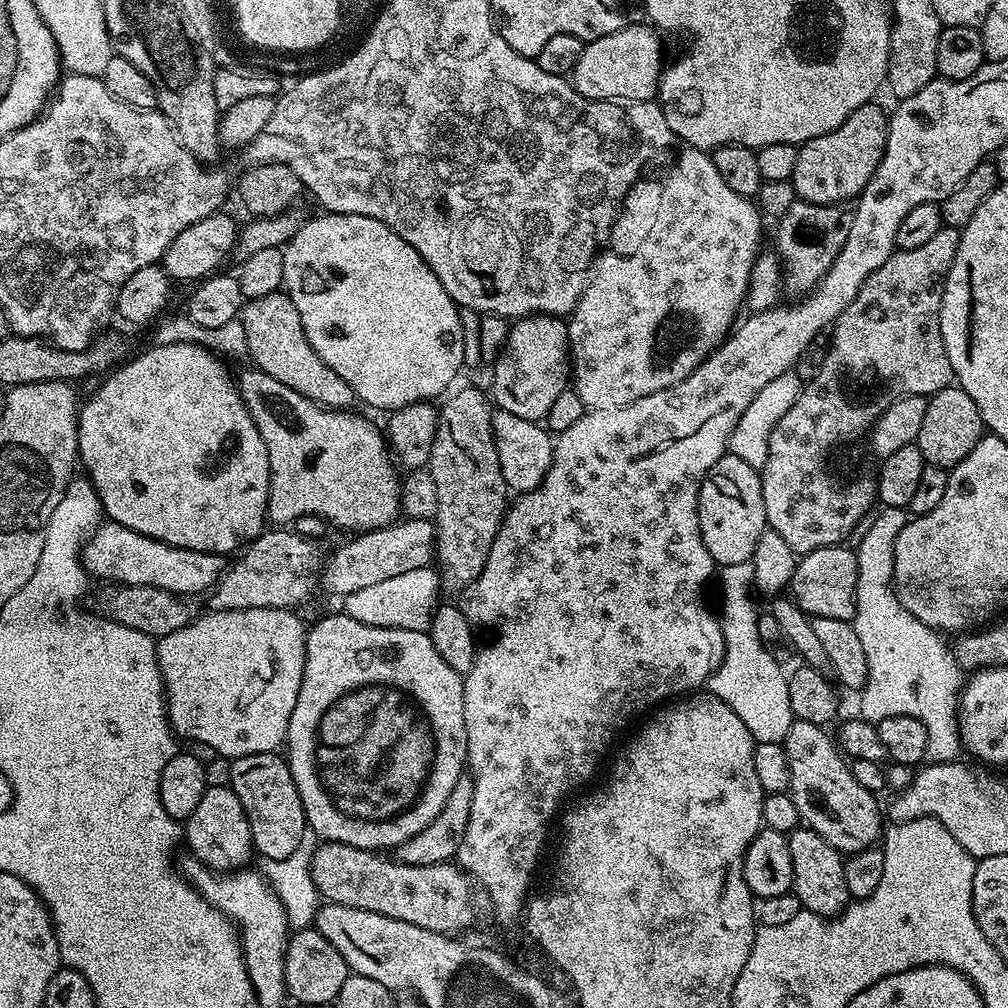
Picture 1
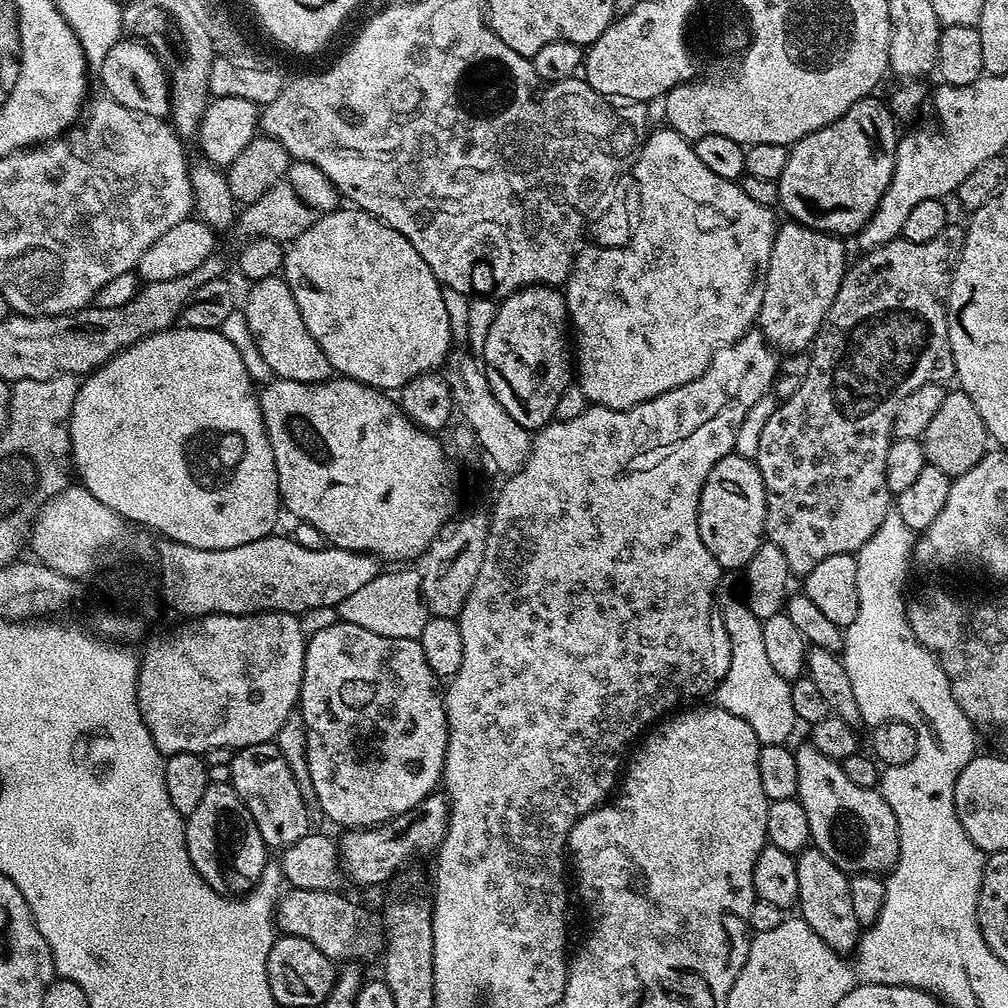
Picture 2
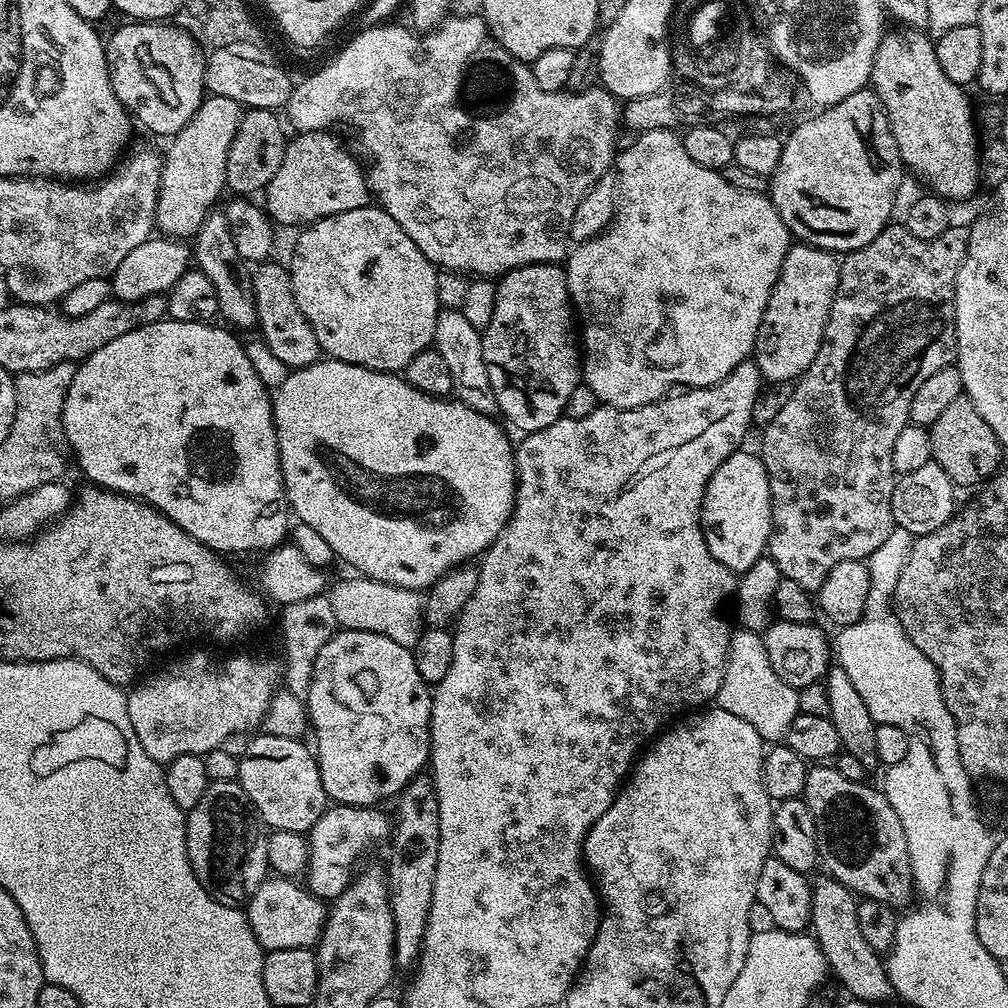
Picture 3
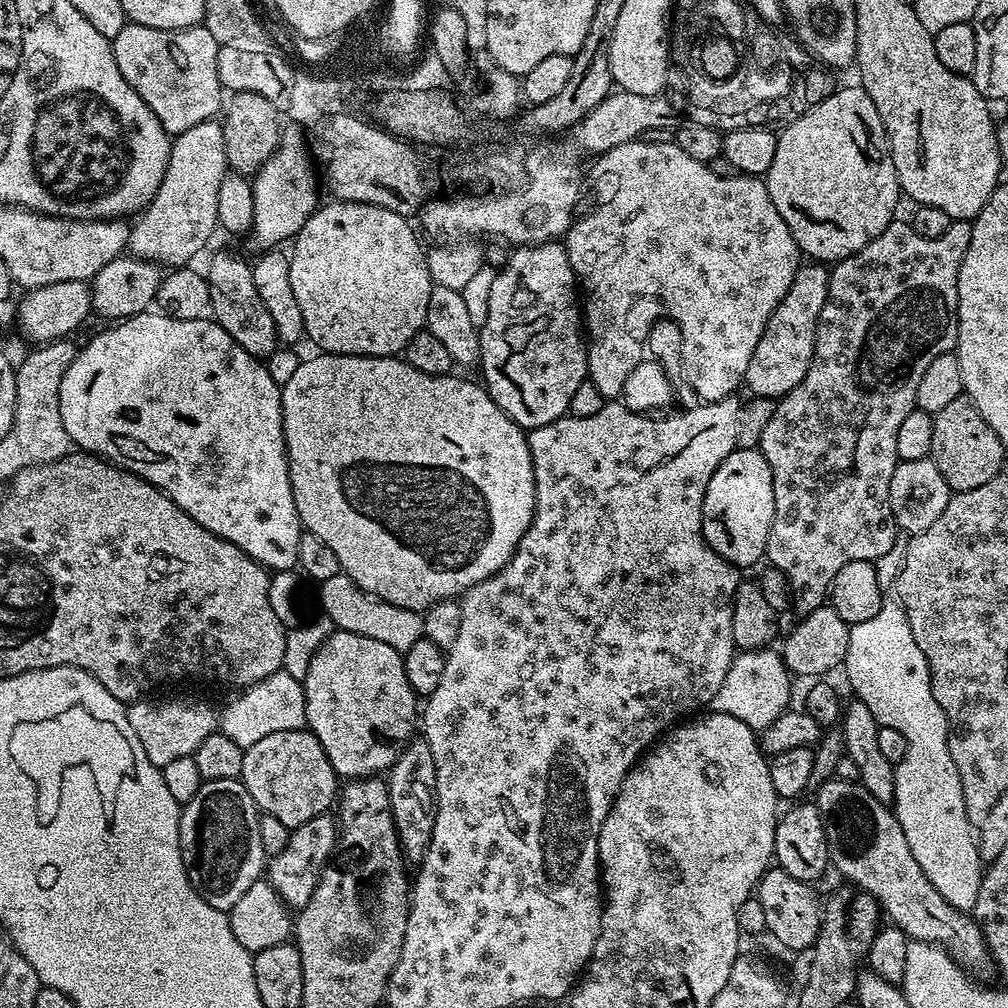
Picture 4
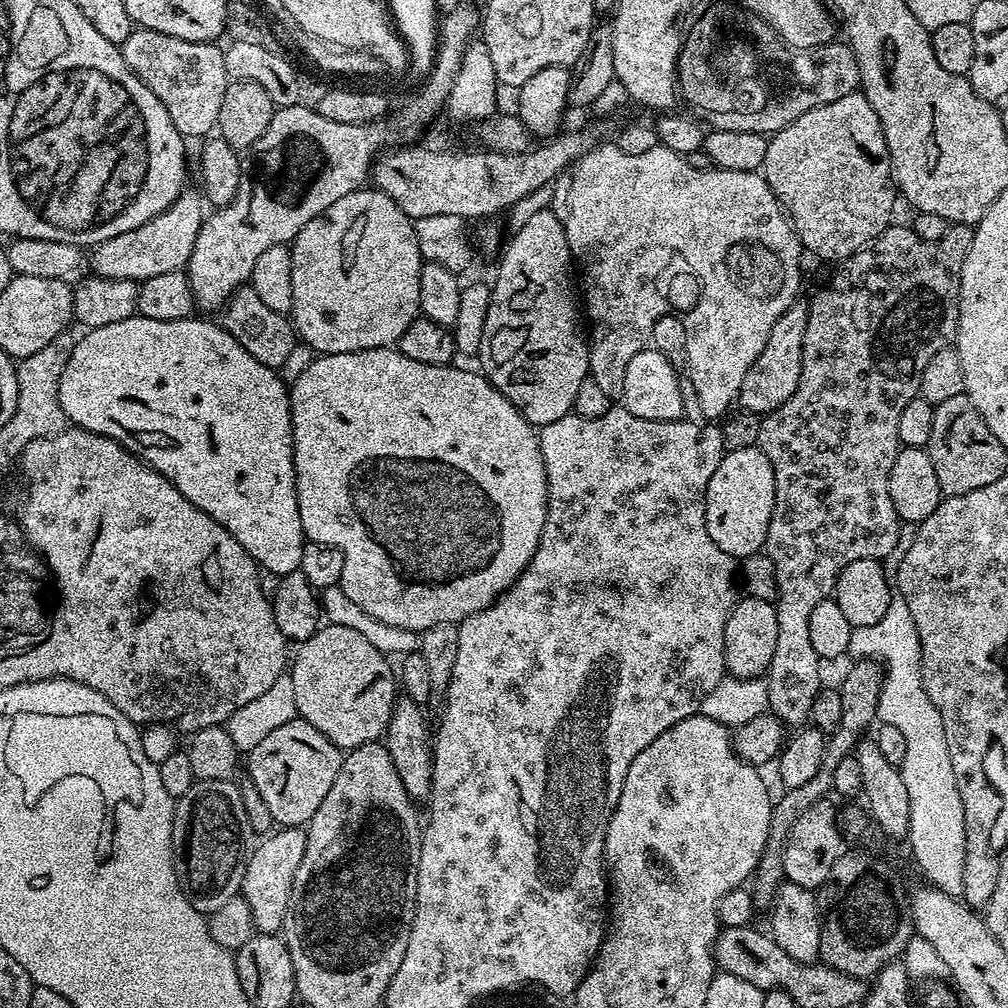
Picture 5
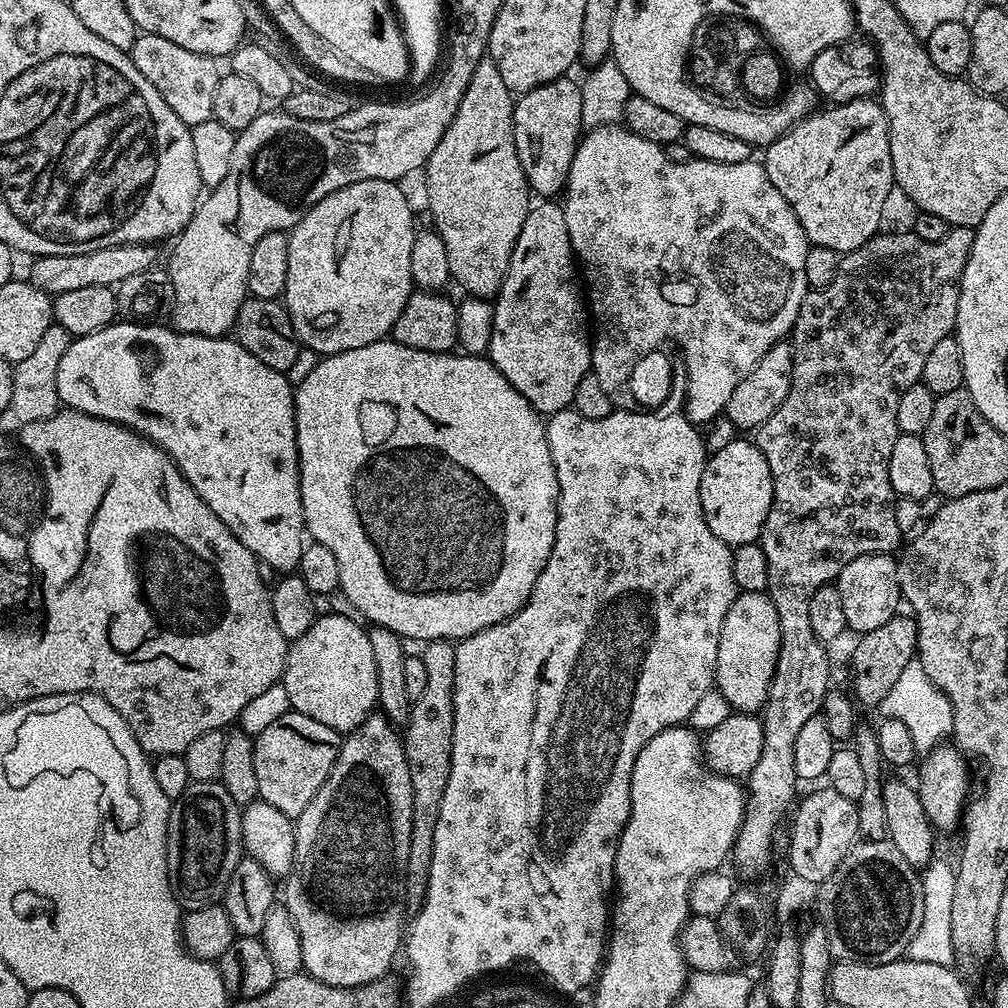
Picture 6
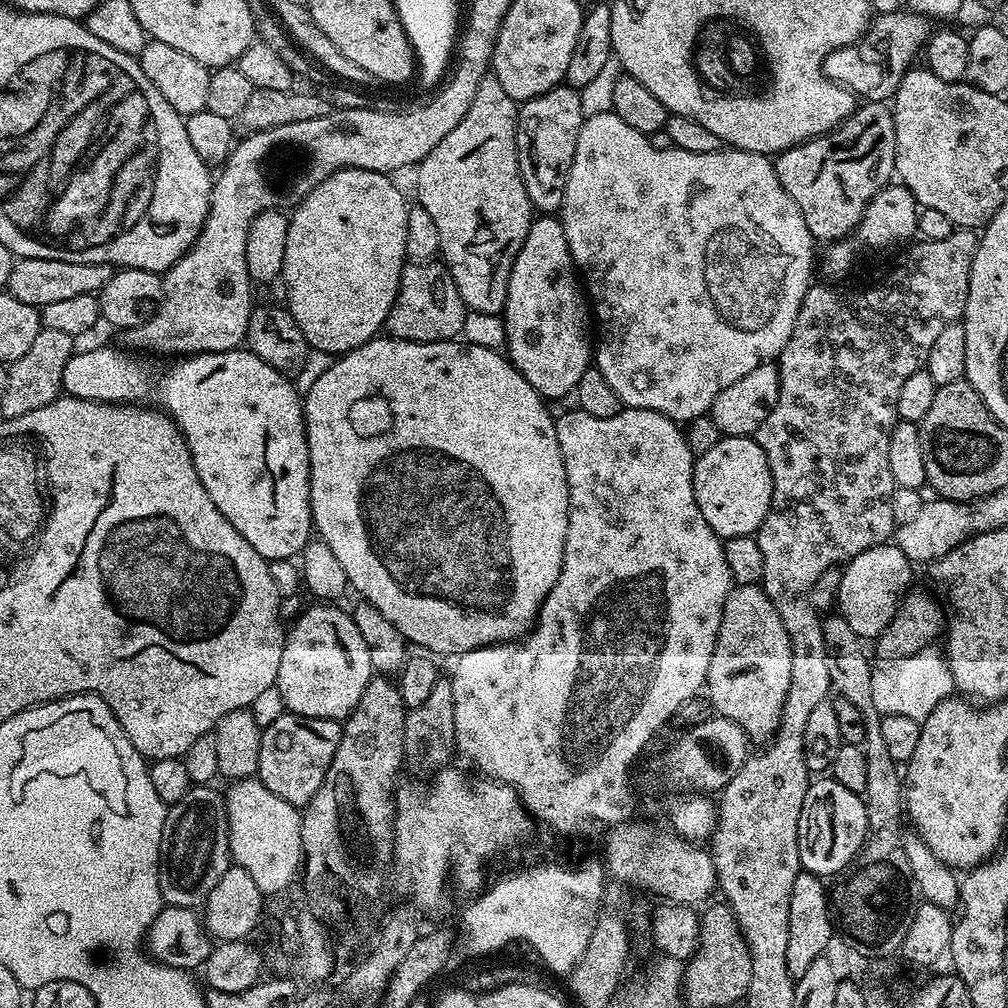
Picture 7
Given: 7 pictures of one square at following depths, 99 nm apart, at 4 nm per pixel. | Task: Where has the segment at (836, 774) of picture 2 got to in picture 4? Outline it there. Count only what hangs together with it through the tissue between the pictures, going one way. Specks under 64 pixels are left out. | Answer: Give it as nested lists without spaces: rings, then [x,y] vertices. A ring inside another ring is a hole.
[[[833,778],[823,781],[817,788],[820,789],[816,792],[814,803],[816,809],[820,811],[826,830],[826,846],[831,867],[837,868],[849,880],[845,880],[849,885],[855,886],[873,901],[876,899],[875,903],[879,905],[882,912],[884,907],[884,912],[888,915],[887,919],[901,928],[908,935],[909,941],[937,944],[957,964],[968,970],[984,968],[990,964],[988,943],[984,941],[982,930],[967,911],[950,906],[950,902],[946,902],[946,898],[942,898],[942,894],[934,890],[922,866],[918,866],[918,858],[914,858],[914,850],[910,850],[910,842],[906,842],[906,834],[902,834],[902,826],[898,822],[895,811],[889,805],[878,802],[878,798],[874,798],[874,794],[870,794],[870,790],[863,788],[859,782]]]

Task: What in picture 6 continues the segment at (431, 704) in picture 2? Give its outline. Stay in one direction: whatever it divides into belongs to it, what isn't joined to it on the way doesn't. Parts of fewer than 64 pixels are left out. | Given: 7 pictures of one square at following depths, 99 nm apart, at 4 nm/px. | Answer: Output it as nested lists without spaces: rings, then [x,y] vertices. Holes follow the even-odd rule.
[[[335,614],[317,615],[301,637],[291,641],[288,661],[284,663],[282,683],[289,695],[291,711],[301,712],[322,726],[347,734],[373,715],[378,694],[378,670],[374,670],[374,654],[370,654],[367,631],[355,620]]]

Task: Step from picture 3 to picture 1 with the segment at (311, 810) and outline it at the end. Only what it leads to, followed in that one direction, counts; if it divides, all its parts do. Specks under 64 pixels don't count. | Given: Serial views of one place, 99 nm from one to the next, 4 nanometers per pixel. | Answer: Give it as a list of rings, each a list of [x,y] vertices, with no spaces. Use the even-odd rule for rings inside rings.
[[[263,752],[238,756],[232,760],[232,793],[242,802],[246,818],[250,822],[252,847],[268,860],[283,862],[293,859],[306,835],[304,807],[298,794],[298,786],[288,769],[288,761],[276,752]]]

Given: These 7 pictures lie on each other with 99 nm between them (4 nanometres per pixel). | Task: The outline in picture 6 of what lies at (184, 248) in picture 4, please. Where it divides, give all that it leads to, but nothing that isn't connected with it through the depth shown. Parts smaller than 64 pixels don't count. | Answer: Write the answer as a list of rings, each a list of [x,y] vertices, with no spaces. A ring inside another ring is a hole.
[[[123,244],[108,246],[106,250],[94,250],[90,254],[38,256],[31,261],[32,269],[26,276],[34,286],[53,298],[58,294],[66,294],[66,290],[79,290],[85,286],[112,288],[126,278],[134,278],[134,274],[153,271],[157,267],[156,250],[150,244]]]

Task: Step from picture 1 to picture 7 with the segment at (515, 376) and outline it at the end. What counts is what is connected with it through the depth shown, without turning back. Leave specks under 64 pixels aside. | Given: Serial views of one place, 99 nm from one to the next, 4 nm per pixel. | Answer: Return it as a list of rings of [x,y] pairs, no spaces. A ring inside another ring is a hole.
[[[540,214],[533,219],[526,234],[526,242],[522,242],[522,250],[518,250],[510,270],[502,319],[506,355],[522,378],[526,378],[526,382],[530,382],[530,386],[534,386],[534,390],[538,390],[538,394],[548,402],[553,402],[567,392],[568,395],[575,393],[578,378],[586,374],[594,360],[594,332],[590,327],[590,304],[568,249],[564,225],[555,215]]]

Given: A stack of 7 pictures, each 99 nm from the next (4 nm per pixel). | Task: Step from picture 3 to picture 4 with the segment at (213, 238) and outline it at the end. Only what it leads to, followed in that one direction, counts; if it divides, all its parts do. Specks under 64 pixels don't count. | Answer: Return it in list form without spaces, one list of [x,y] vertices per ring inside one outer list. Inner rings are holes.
[[[220,252],[206,267],[208,285],[210,286],[211,319],[216,321],[242,350],[246,350],[251,356],[267,358],[278,348],[276,331],[274,330],[274,318],[270,318],[270,310],[262,303],[262,297],[254,286],[254,274],[252,264],[249,261],[239,260],[228,252]]]

